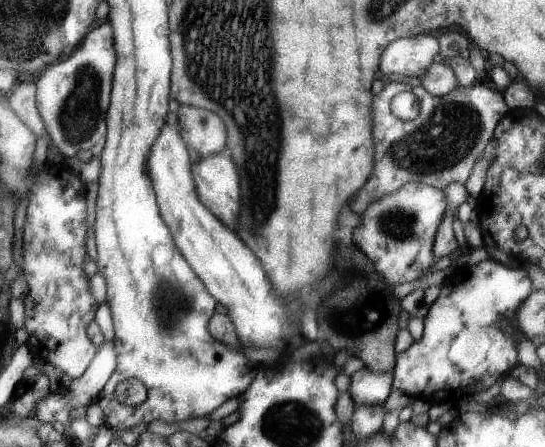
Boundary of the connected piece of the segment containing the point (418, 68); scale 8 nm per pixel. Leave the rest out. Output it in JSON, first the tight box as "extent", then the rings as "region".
{"extent":[381,34,439,78],"region":[[[433,34],[403,37],[385,48],[385,56],[381,56],[381,72],[421,78],[432,66],[435,54],[439,54],[439,40]]]}

